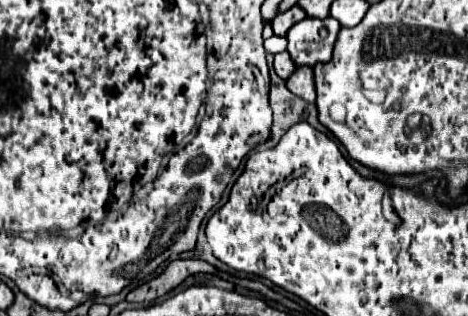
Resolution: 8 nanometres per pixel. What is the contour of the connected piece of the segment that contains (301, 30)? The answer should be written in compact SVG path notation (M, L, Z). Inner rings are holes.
M307 17L307 19L299 21L287 33L287 41L289 41L287 53L291 55L291 61L297 67L303 67L303 65L313 67L317 63L331 61L339 29L341 29L341 25L333 17L327 17L327 19L309 19ZM299 41L321 43L321 49L317 49L317 51L299 51L299 49L295 49L295 45Z

